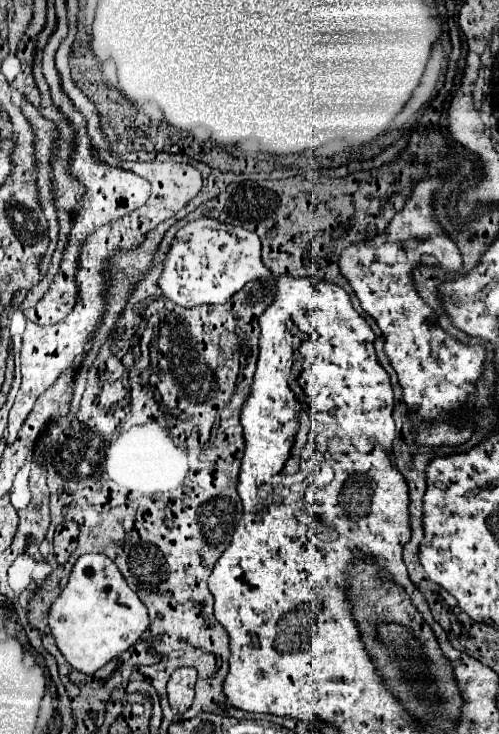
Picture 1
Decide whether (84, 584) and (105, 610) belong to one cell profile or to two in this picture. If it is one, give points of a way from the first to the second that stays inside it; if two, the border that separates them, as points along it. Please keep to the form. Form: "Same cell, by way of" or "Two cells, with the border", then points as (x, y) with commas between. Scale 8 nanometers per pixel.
Same cell, by way of (93, 600)

